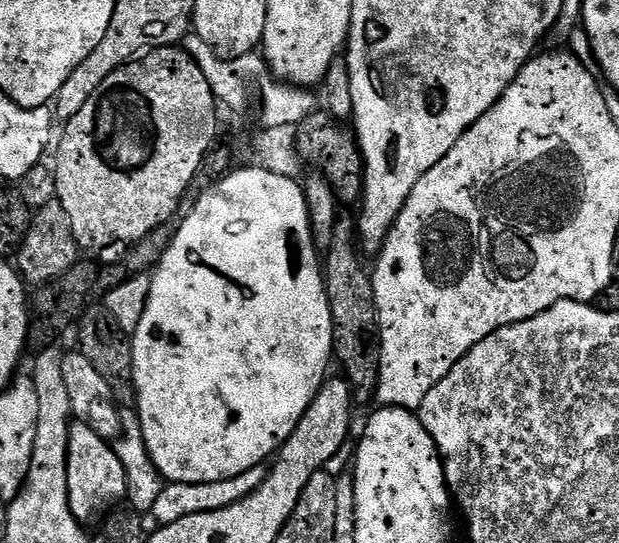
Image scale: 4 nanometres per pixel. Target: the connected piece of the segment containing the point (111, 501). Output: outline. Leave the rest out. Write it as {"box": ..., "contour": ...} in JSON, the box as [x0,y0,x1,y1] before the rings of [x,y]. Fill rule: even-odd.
{"box":[67,422,127,525],"contour":[[[72,422],[69,429],[67,484],[69,509],[76,521],[84,525],[98,524],[127,498],[126,471],[117,457],[114,446],[98,436],[91,426],[84,422]]]}

